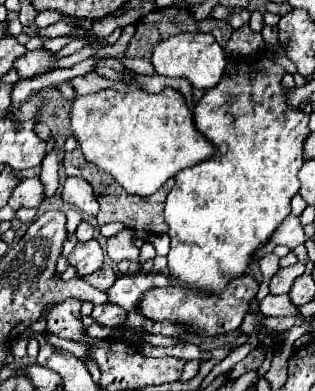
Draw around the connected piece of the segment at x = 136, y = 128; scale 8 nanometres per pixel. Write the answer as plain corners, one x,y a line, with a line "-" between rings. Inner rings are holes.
115,88
99,90
89,96
77,96
71,106
71,130
73,136
79,142
79,148
87,162
95,164
99,170
109,172
129,194
139,196
151,196
155,190
159,190
169,178
173,178
183,168
195,166
211,154
215,154
215,148
201,132
197,132
193,114
189,112
183,94
179,94
173,88
165,88
159,94
149,94
143,90
135,92
117,92

